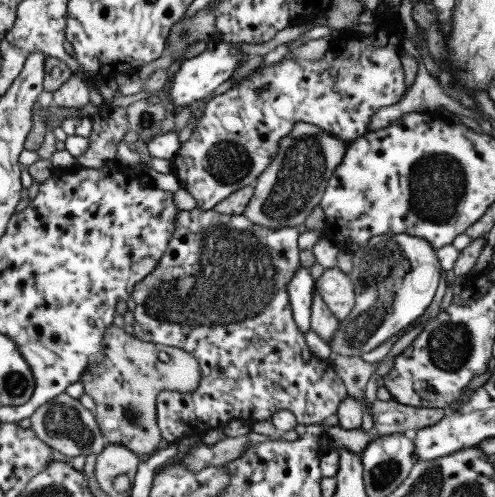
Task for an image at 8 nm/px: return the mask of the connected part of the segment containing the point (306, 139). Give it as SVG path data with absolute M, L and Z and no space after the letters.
M296 122L292 132L280 140L280 150L272 158L270 166L256 180L254 194L244 216L260 226L278 230L279 228L297 228L306 222L314 206L322 200L327 182L336 167L340 165L348 143L322 128L306 122Z

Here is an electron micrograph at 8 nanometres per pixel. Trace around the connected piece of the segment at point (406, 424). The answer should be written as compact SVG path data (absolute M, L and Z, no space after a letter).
M374 401L370 414L377 421L373 429L379 437L405 434L406 430L419 430L440 422L447 411L442 408L416 408L390 401Z

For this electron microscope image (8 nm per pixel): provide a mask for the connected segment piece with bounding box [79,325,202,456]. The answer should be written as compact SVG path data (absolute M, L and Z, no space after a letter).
M115 325L107 329L103 346L105 362L91 365L79 381L84 385L84 393L89 394L96 403L94 416L103 437L108 439L109 443L124 446L139 456L157 452L165 444L157 425L157 396L162 391L194 392L202 379L200 364L196 362L194 355L184 349L141 342L129 329L118 328Z

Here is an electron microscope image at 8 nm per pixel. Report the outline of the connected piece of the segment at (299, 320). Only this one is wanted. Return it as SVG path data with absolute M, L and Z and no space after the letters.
M300 266L288 282L293 320L297 328L306 335L311 330L311 307L314 299L315 281L308 268Z

